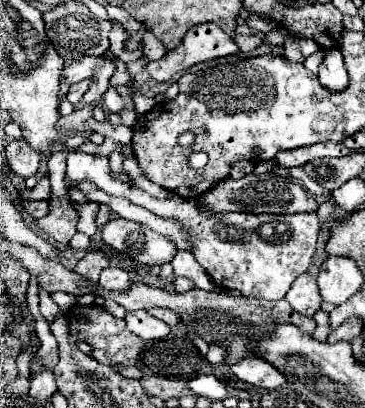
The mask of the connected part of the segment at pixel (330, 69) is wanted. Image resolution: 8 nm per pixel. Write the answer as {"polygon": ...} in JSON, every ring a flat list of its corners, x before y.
{"polygon":[[326,49,324,51,324,59,322,59,320,67,318,67,318,79,330,91,346,89,348,71,346,71,344,57,342,57,340,49]]}

